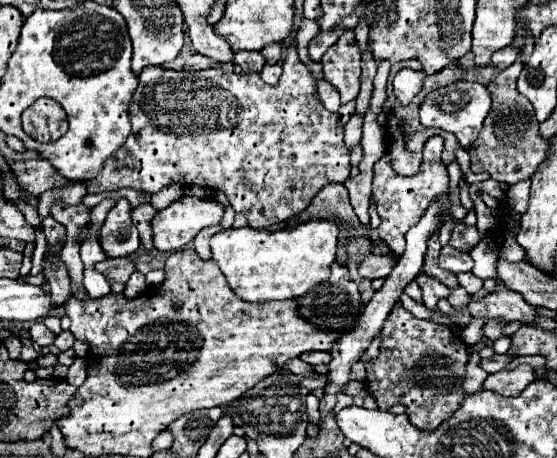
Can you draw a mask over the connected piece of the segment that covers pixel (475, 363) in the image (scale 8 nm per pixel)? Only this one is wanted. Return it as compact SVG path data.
M479 341L477 345L471 345L471 357L469 357L469 363L467 363L467 375L463 379L463 389L467 395L475 393L481 389L481 383L485 381L487 377L487 371L481 369L481 357L479 357L479 351L485 347L483 341Z

